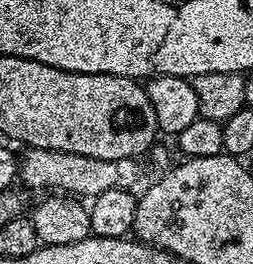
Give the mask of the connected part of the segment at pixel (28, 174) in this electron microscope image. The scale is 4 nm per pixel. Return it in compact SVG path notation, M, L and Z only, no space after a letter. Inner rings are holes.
M26 147L24 149L23 155L19 160L19 180L20 183L25 183L29 188L49 188L45 190L52 190L57 194L68 194L74 198L92 198L98 196L99 194L103 194L103 190L133 190L138 186L137 183L140 182L141 179L145 176L145 168L141 165L142 161L137 158L111 158L108 160L107 158L87 158L83 154L71 154L70 152L60 152L59 150L47 150L46 148L30 148Z

